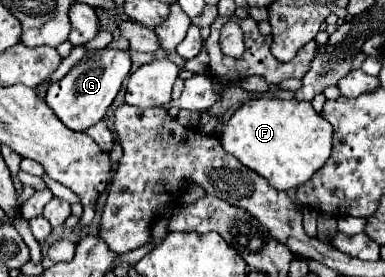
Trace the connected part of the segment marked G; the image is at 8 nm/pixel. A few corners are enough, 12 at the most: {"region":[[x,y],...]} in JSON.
{"region":[[102,49],[48,87],[72,131],[104,119],[130,53]]}

